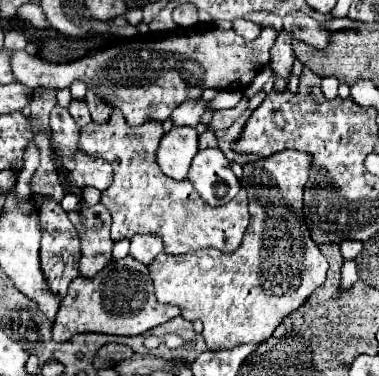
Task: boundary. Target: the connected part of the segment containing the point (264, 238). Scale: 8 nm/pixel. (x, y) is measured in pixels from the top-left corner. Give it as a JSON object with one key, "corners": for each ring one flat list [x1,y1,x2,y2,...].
{"corners":[[280,151,242,167,242,187,248,189,250,197,250,225,234,253,220,253,220,249,200,249,200,253,184,255,160,253,150,263,150,277,154,281,158,301,178,305,188,321,200,319,204,323,202,337,210,351,232,349,244,343,264,343,280,321,288,313,296,311,310,297,310,293,324,283,328,261,320,247,312,241,302,215,302,193,308,181,310,163,312,157,308,153]]}

